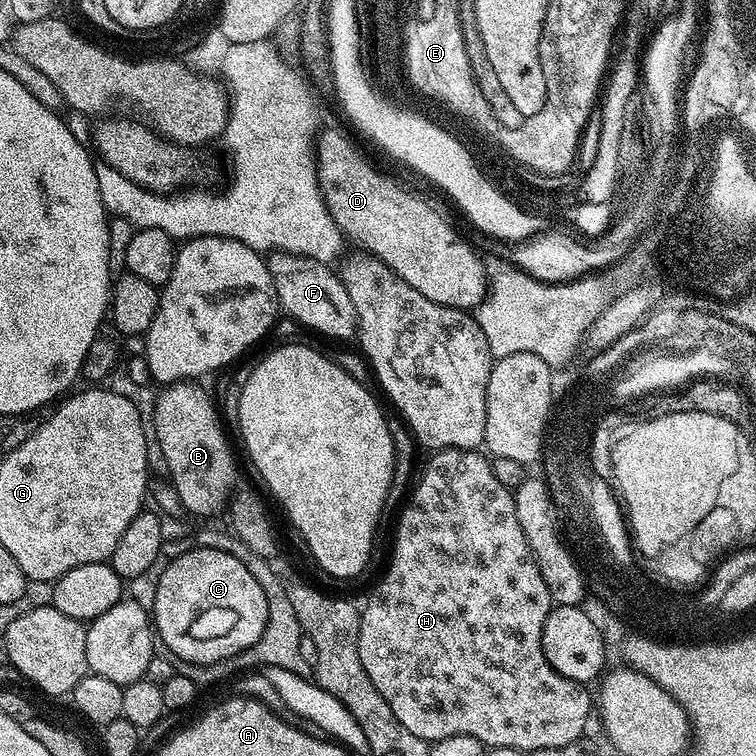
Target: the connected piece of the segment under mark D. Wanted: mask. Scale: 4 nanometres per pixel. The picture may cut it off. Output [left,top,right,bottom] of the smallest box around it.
[314,132,488,310]

